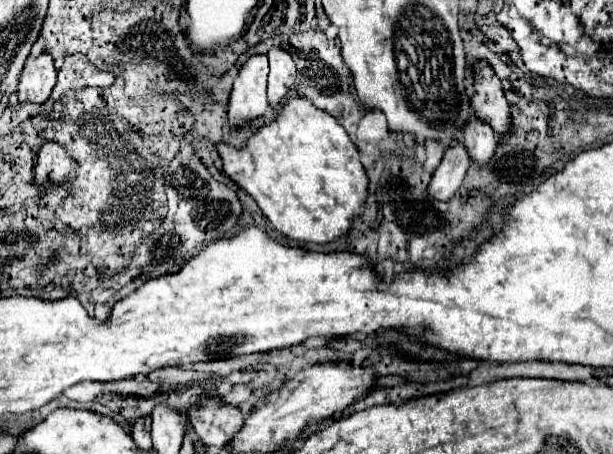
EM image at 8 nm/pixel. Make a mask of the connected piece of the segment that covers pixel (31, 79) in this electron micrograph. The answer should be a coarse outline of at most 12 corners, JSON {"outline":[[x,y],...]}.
{"outline":[[48,52],[28,56],[18,100],[44,104],[56,84]]}

